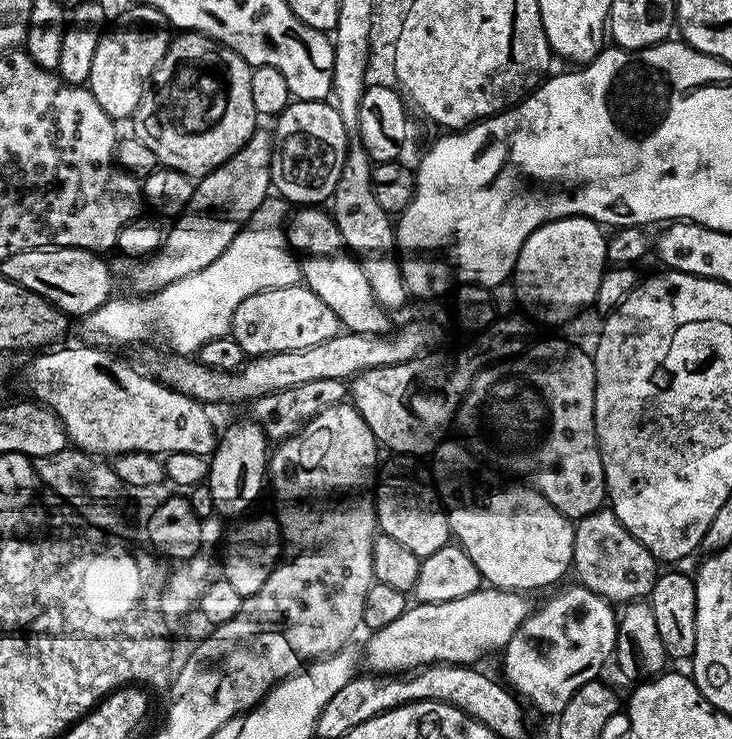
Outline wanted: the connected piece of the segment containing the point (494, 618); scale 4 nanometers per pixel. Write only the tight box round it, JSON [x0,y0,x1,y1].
[362,586,534,674]

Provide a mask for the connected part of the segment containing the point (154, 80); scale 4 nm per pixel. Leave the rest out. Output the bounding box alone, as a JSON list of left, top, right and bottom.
[130,32,258,178]

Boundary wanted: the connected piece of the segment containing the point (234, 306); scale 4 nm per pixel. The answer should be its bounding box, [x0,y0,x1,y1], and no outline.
[83,198,301,357]

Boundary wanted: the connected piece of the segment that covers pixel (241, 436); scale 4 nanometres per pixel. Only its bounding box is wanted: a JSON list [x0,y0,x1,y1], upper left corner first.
[206,419,270,517]

